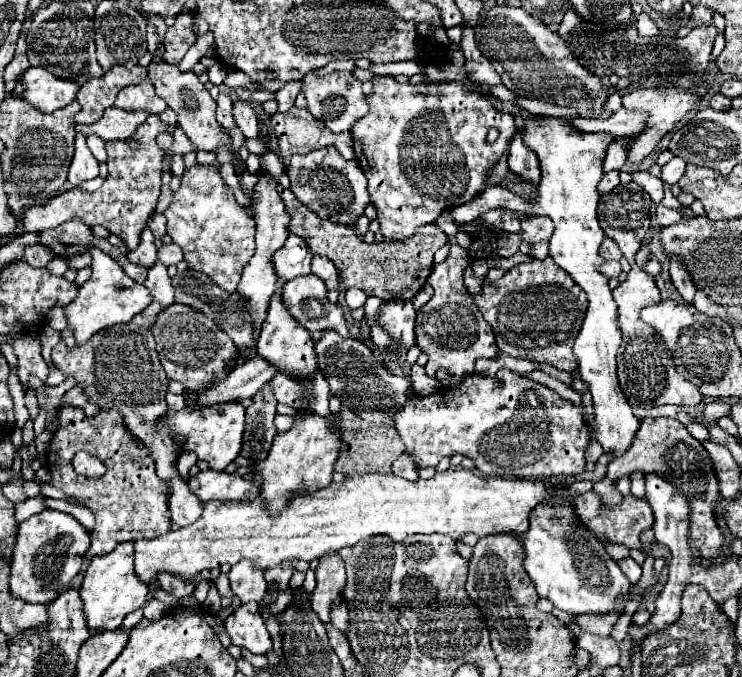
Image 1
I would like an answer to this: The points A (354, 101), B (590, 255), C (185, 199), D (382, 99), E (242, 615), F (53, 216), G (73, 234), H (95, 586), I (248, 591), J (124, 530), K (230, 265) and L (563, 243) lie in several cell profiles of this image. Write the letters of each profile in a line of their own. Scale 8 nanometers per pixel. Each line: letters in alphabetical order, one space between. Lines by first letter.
A
B L
C K
D
E
F
G
H
I
J

